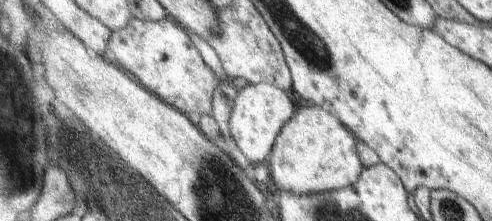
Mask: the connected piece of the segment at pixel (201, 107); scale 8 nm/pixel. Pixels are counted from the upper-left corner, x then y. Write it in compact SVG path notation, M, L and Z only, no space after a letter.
M133 18L127 28L113 31L109 50L114 54L114 64L155 92L159 98L183 114L203 118L213 114L213 96L221 82L207 66L206 60L183 25L173 18L146 21Z

